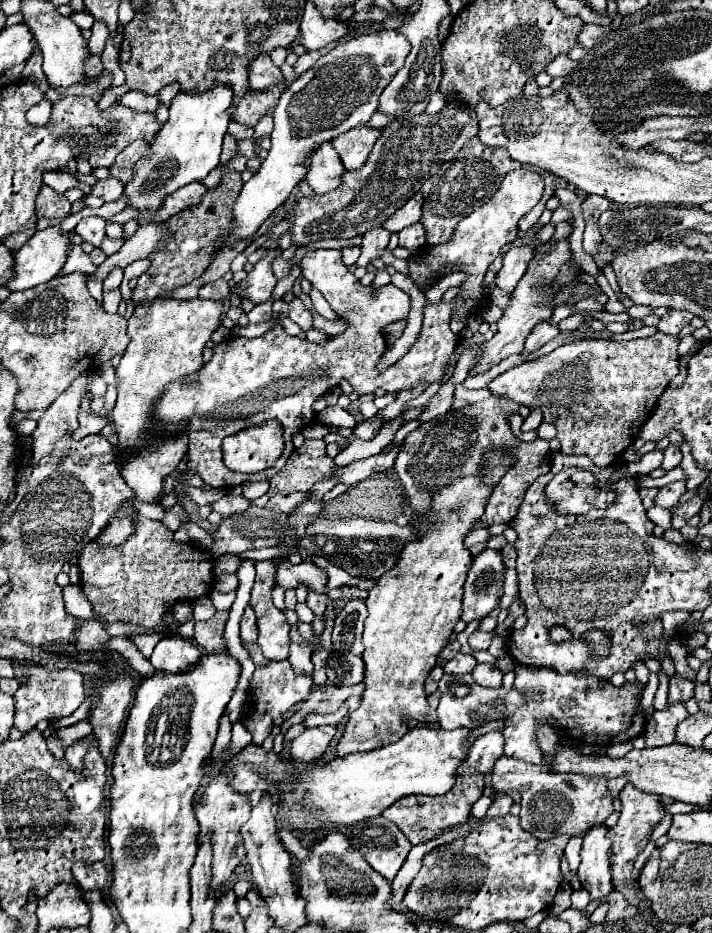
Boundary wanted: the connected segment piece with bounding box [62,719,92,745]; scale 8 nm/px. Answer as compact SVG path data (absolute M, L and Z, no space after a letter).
M85 719L77 724L69 726L68 731L68 735L64 734L62 740L69 740L69 745L71 745L75 740L88 736L92 731L92 726Z

